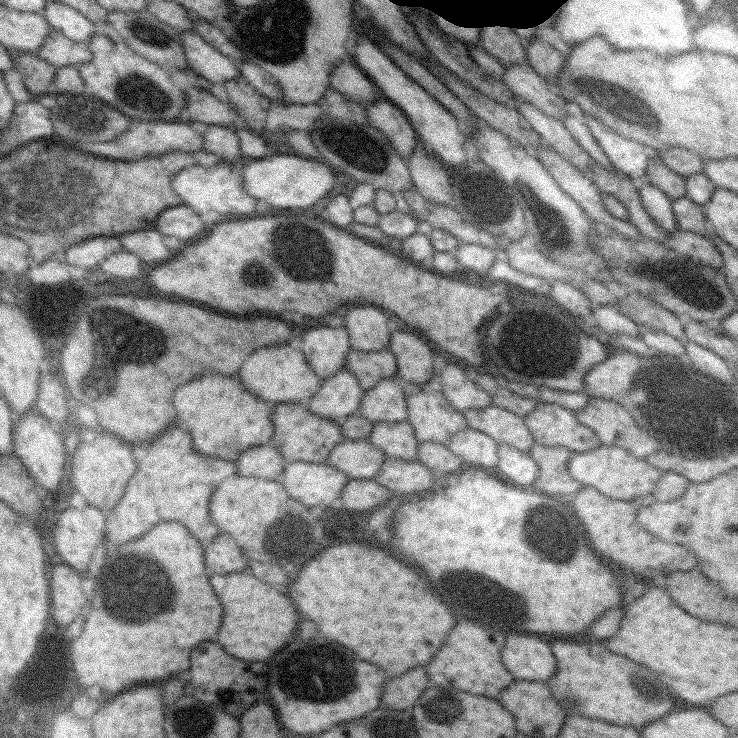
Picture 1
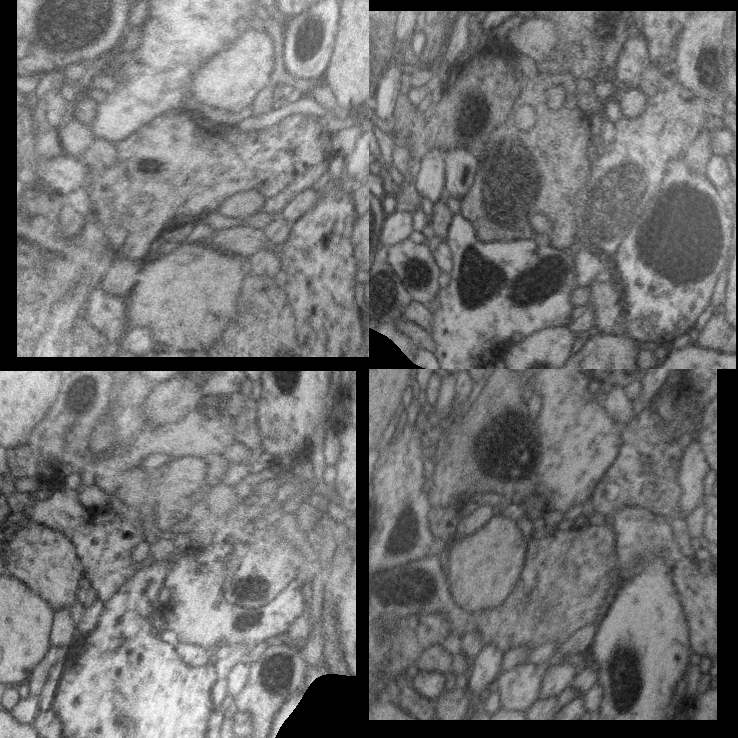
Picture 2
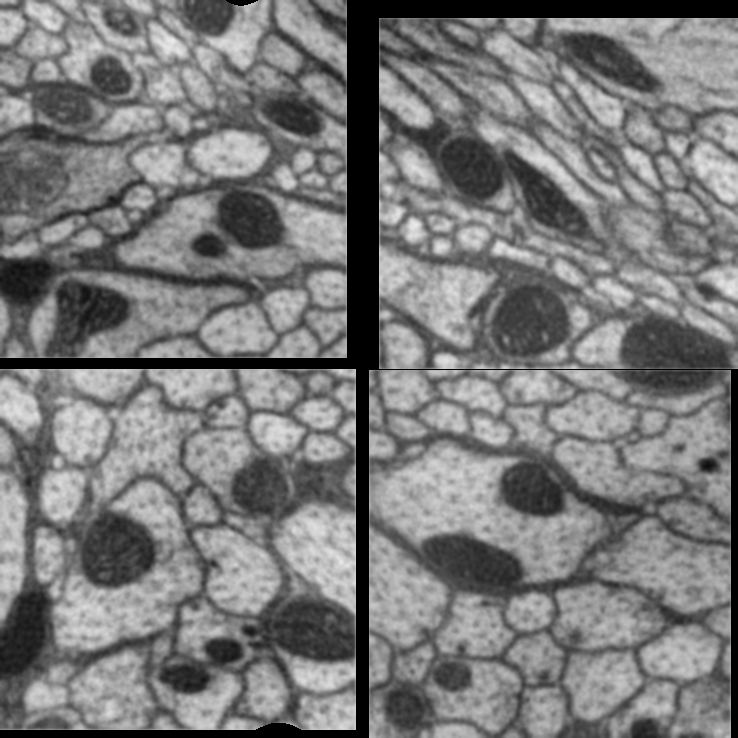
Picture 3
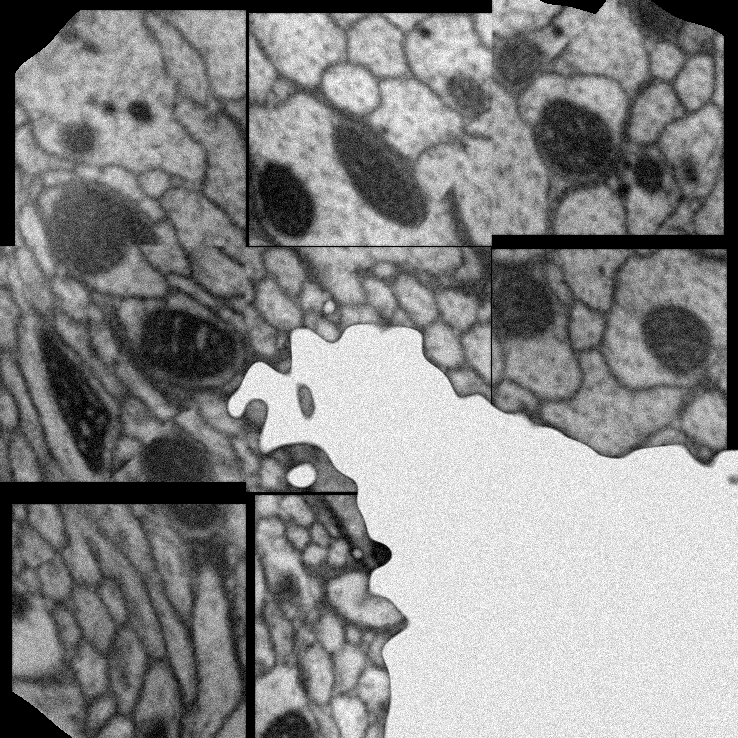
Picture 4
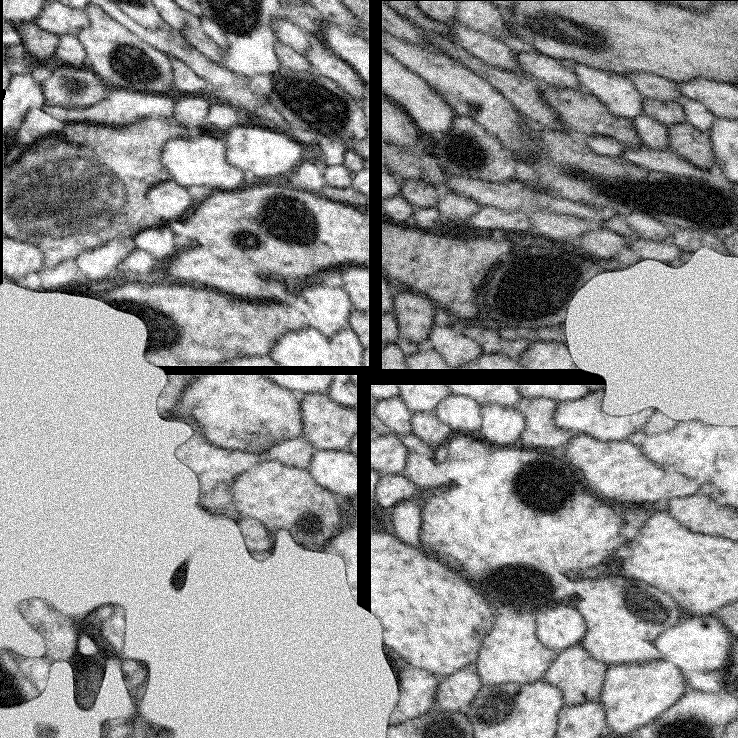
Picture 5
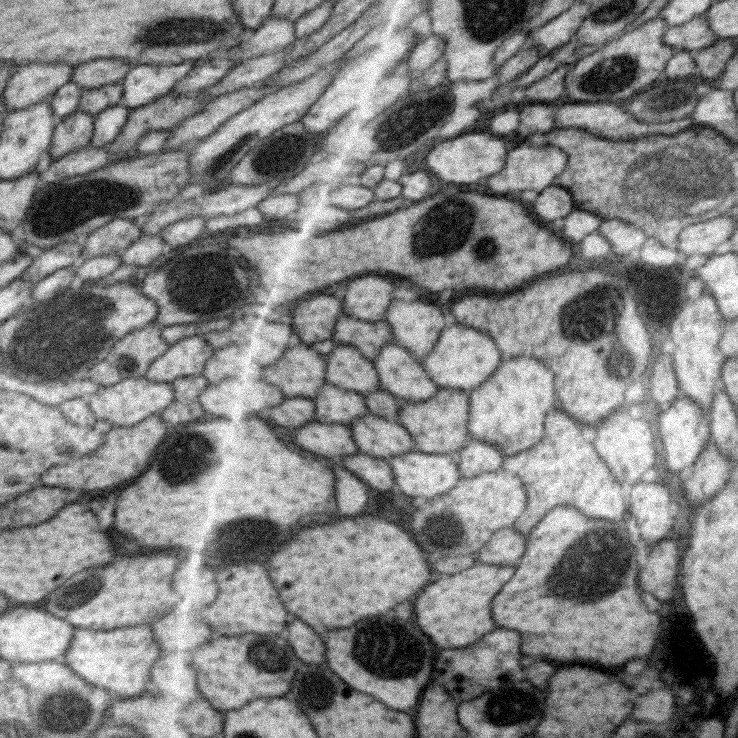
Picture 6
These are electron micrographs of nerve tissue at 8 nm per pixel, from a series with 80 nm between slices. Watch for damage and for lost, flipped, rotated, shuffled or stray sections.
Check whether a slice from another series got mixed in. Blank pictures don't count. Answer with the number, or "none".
2

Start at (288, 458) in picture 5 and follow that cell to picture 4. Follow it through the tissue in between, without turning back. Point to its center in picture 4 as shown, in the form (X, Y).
(509, 400)

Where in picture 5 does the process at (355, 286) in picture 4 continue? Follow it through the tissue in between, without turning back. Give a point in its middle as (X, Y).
(461, 413)

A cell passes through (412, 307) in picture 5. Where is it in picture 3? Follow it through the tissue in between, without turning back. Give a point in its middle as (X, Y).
(405, 352)

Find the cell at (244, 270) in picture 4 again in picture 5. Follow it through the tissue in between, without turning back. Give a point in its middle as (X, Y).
(553, 364)

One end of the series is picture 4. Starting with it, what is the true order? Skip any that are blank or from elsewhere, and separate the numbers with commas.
4, 3, 1, 6, 5

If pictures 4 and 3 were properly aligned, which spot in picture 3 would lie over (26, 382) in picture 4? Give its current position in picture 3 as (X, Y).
(606, 203)

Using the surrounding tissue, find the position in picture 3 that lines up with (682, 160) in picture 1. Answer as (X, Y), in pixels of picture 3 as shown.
(661, 112)

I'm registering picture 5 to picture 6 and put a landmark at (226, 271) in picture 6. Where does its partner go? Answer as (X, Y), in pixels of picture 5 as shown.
(504, 278)

